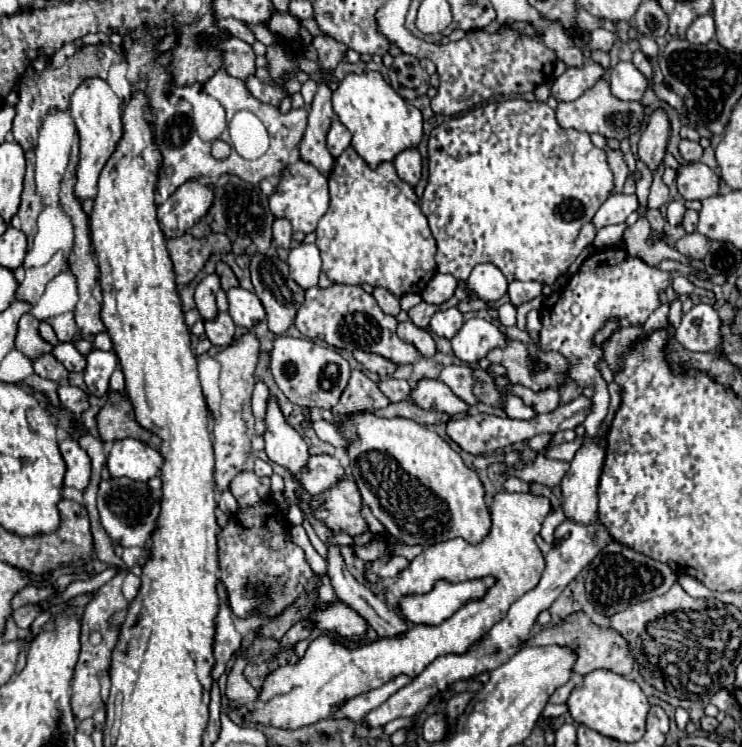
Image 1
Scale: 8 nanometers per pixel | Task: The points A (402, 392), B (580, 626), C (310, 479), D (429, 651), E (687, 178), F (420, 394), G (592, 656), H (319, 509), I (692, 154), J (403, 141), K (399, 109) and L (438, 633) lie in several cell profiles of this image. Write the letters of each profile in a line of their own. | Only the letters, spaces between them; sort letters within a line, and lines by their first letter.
A
B G
C
D L
E
F
H
I
J K

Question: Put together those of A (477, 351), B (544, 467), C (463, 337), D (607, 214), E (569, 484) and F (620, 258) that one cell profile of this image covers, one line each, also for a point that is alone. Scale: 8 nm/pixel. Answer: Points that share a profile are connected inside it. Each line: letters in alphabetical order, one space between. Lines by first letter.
A C
B
D
E
F

